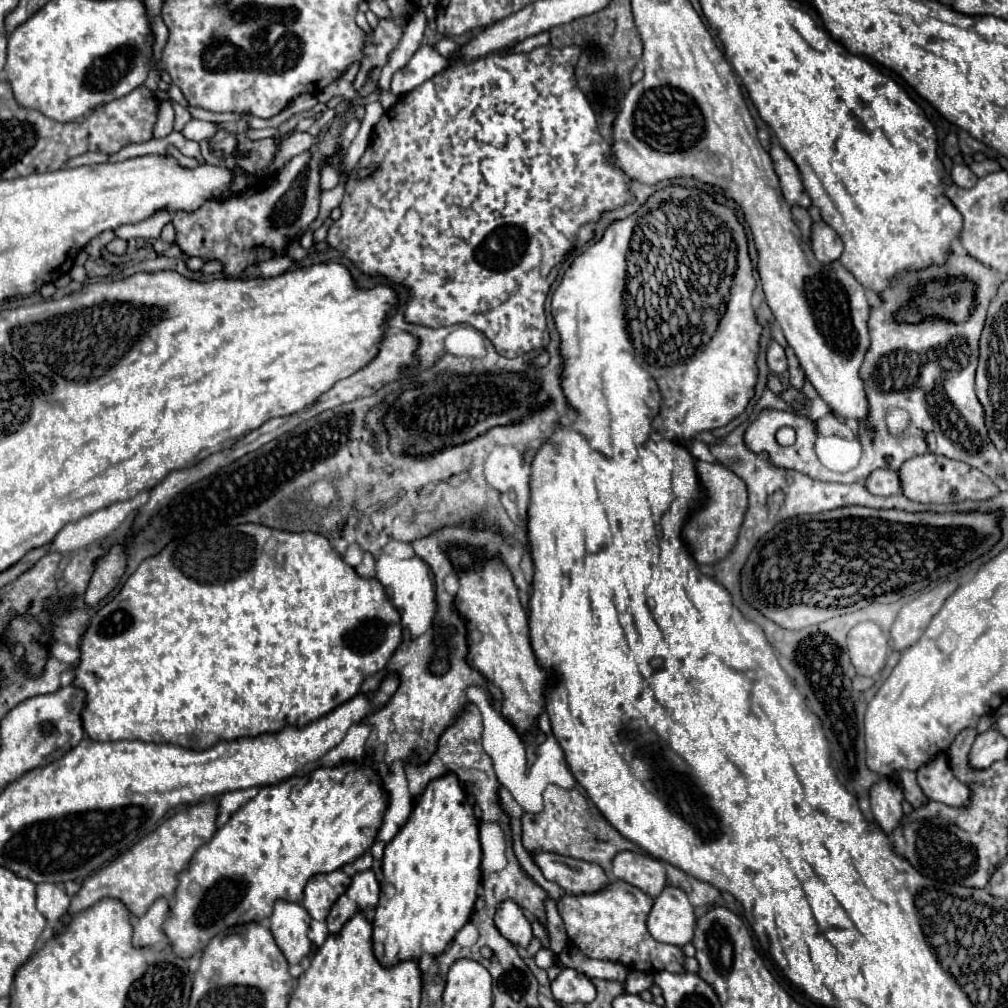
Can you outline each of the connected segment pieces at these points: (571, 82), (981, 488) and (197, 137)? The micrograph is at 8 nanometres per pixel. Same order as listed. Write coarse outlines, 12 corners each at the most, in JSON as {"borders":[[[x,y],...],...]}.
{"borders":[[[581,49],[399,97],[327,243],[407,323],[549,345],[549,273],[635,199]],[[935,453],[907,459],[901,493],[919,503],[991,499],[979,469]],[[191,119],[183,131],[187,139],[203,141],[217,133],[217,125]]]}

